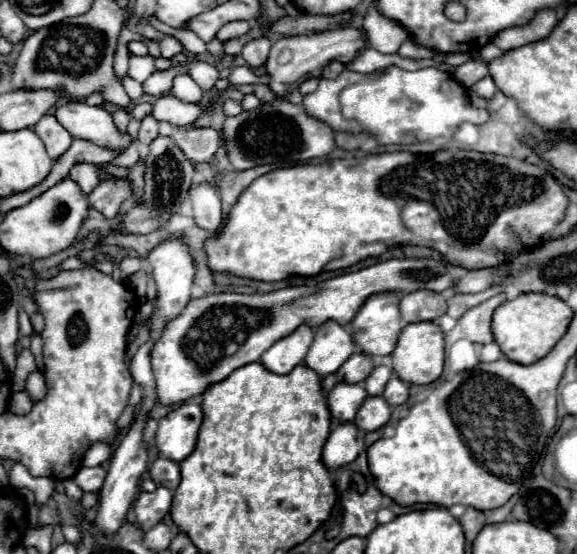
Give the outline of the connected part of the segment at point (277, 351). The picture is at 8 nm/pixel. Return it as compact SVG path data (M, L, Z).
M309 326L297 328L297 332L281 338L269 350L263 352L261 364L273 374L289 374L295 366L299 366L313 342L313 330Z

